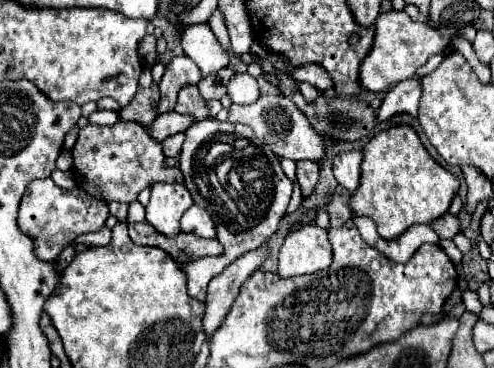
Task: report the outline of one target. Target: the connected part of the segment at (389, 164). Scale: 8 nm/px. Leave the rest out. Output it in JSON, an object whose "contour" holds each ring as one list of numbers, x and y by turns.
{"contour":[[409,125,391,127,377,133,363,147,359,189,349,197,349,209,357,217,375,221,383,239,395,239,415,223,431,223,447,213,459,179,443,169,423,147,417,133]]}

